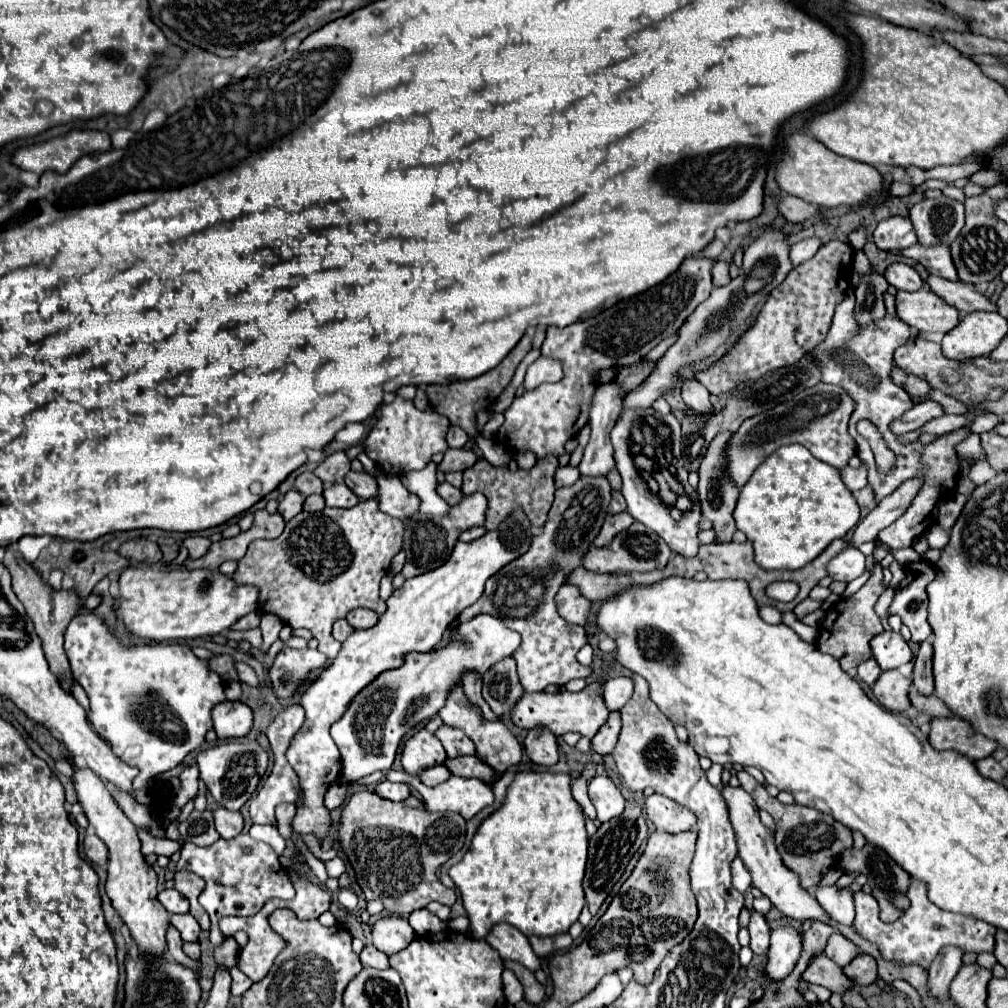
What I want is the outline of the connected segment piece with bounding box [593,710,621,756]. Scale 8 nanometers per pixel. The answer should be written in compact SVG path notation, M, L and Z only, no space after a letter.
M615 710L609 714L609 720L599 728L599 732L593 738L593 750L597 754L609 754L613 750L613 746L617 744L617 736L619 736L619 728L621 728L621 714Z

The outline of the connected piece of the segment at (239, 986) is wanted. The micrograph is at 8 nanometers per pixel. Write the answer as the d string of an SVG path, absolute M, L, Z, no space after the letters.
M233 966L229 972L231 972L231 978L233 978L231 994L233 994L233 996L243 996L243 992L253 984L253 980L251 980L249 976L245 976L237 966Z

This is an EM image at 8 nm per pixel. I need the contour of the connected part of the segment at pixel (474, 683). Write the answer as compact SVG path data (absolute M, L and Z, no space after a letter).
M473 672L463 674L463 692L469 698L469 702L483 712L483 716L487 720L499 720L499 716L489 708L489 704L485 704L483 696L481 696L481 678L477 674L473 674Z

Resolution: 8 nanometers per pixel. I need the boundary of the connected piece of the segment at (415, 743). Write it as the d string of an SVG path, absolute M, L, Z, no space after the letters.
M419 730L405 742L401 760L407 774L419 776L427 768L443 764L447 760L447 754L433 734L429 734L427 730Z

